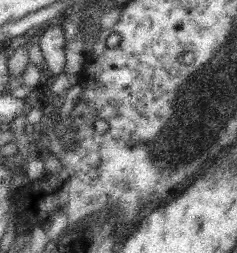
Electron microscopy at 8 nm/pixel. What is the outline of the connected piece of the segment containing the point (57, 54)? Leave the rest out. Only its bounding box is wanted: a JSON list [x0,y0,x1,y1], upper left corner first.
[38,22,65,75]

